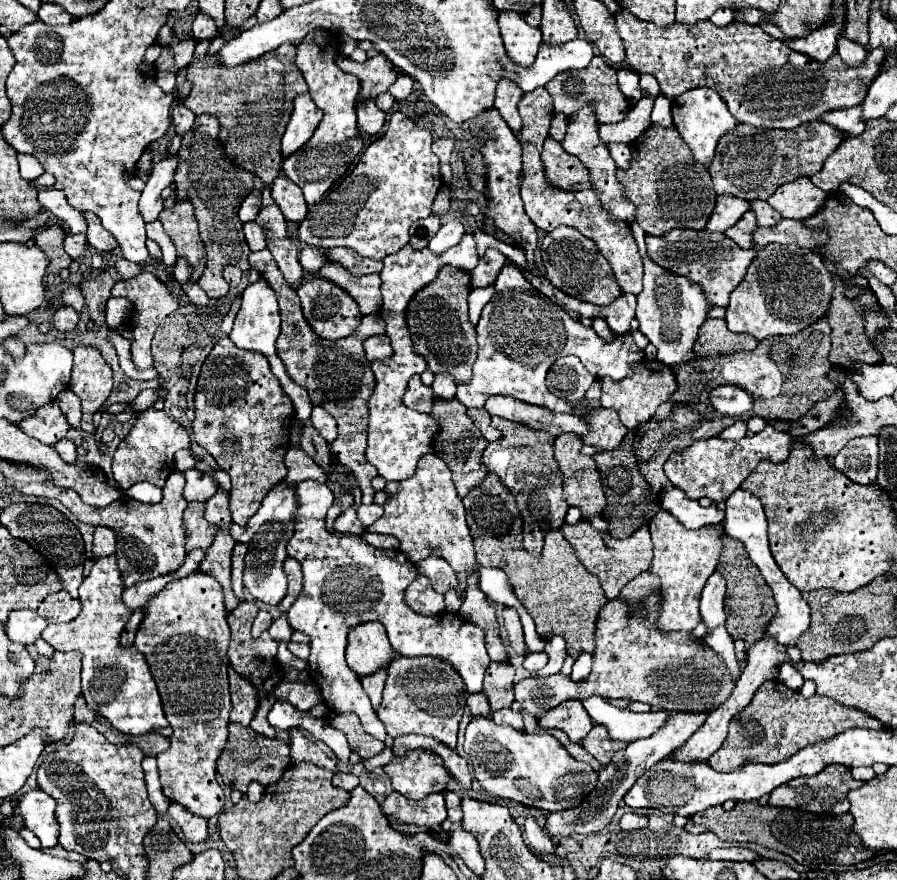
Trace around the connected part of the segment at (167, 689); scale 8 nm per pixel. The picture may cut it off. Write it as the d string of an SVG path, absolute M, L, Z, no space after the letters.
M200 570L172 580L144 604L144 618L136 632L136 650L144 654L158 684L164 714L172 726L170 748L156 756L162 792L188 812L212 818L224 806L224 792L216 782L216 760L228 738L228 650L224 592L212 574Z

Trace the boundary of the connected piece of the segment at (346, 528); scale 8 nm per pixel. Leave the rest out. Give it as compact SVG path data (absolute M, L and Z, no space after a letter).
M348 508L346 512L342 512L342 514L336 518L334 530L338 530L338 532L350 532L350 534L362 534L364 526L358 522L356 510L354 510L354 508Z

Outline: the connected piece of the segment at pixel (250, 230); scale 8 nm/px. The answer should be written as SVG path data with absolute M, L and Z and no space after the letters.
M256 222L244 224L244 236L246 236L246 242L248 242L250 250L262 250L262 248L266 248L264 232L262 232L262 228Z

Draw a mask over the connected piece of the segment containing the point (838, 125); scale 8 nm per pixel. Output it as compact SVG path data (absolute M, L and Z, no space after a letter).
M844 108L844 110L836 110L832 114L824 114L822 118L826 124L830 124L834 130L838 130L842 134L842 138L854 138L858 134L862 134L864 124L860 122L860 108Z

